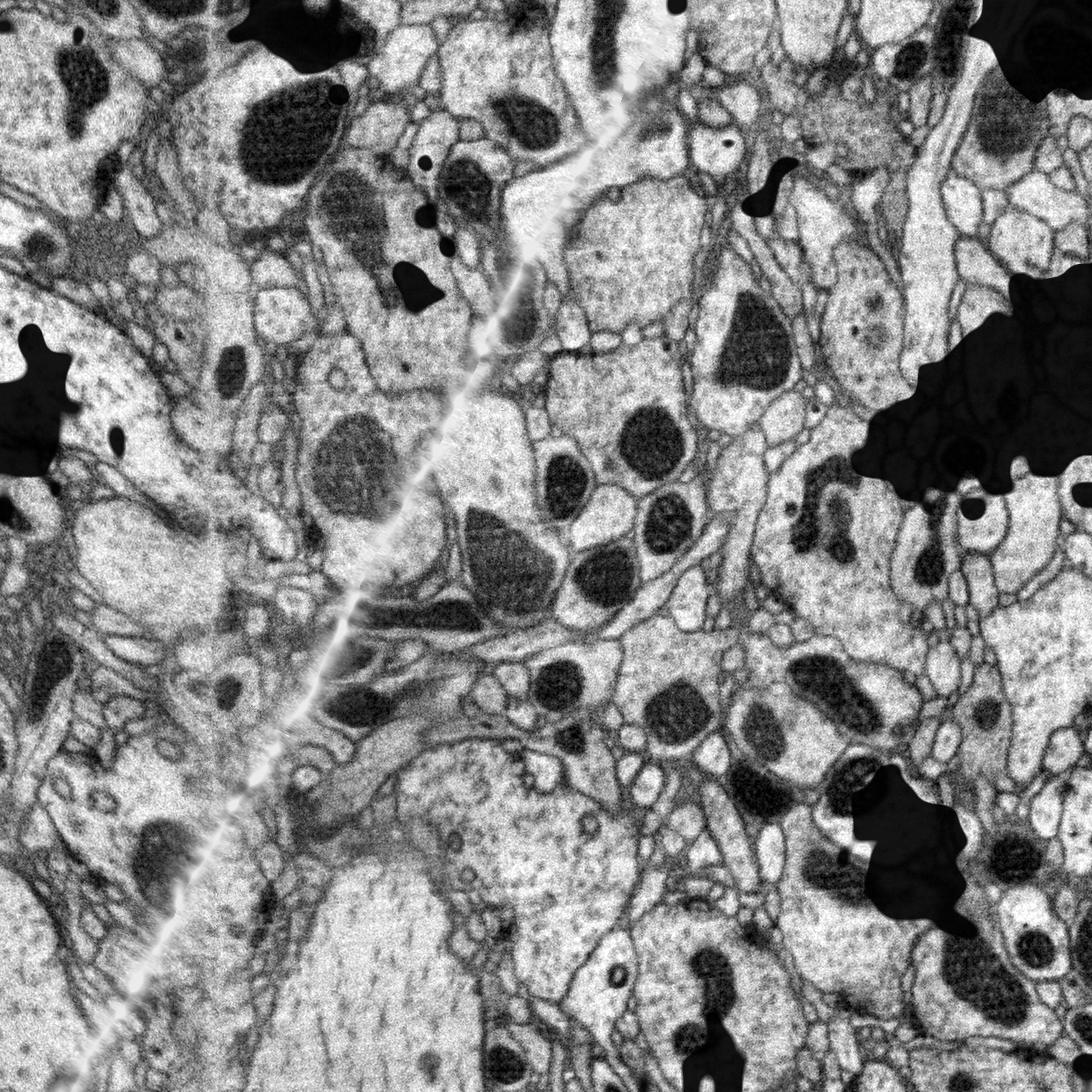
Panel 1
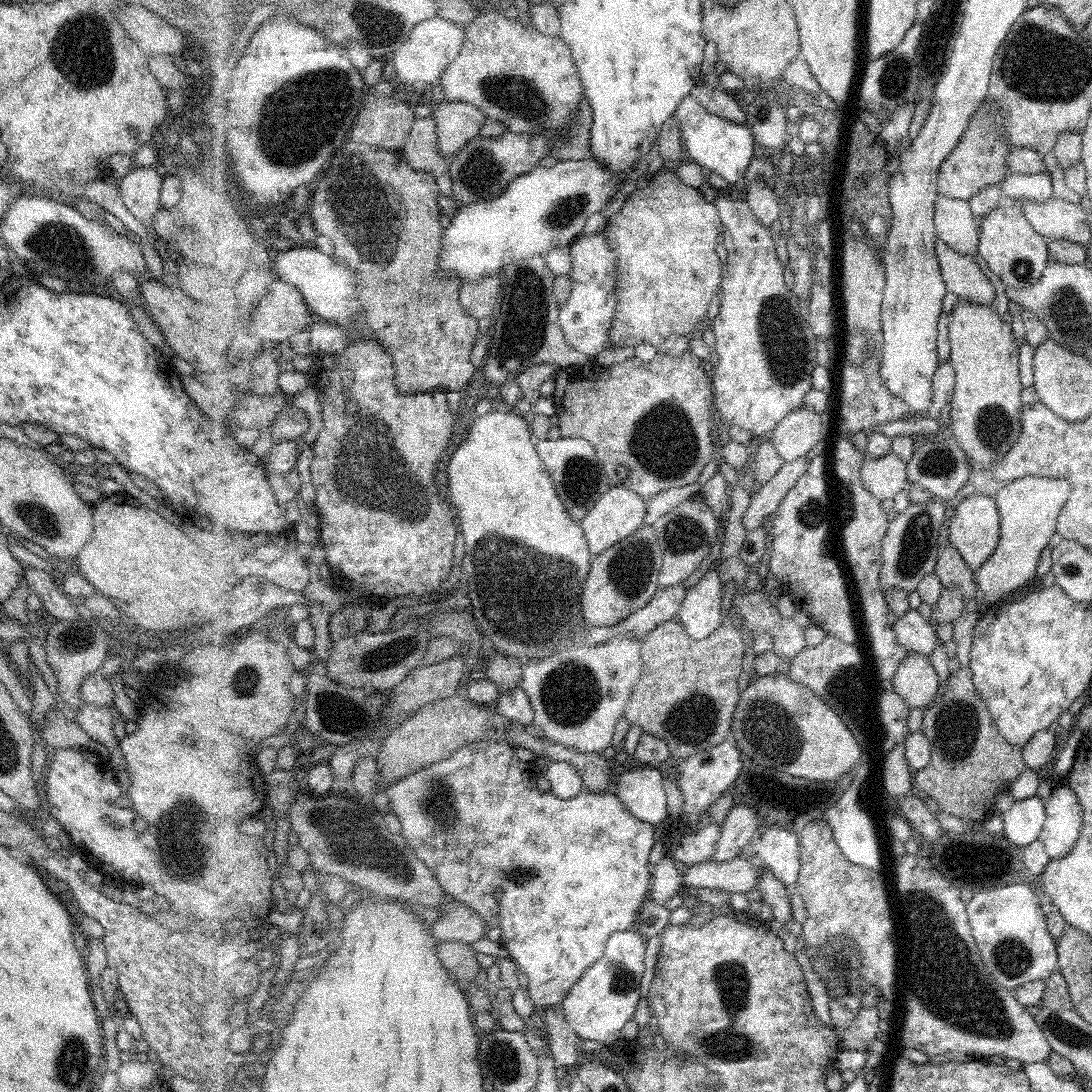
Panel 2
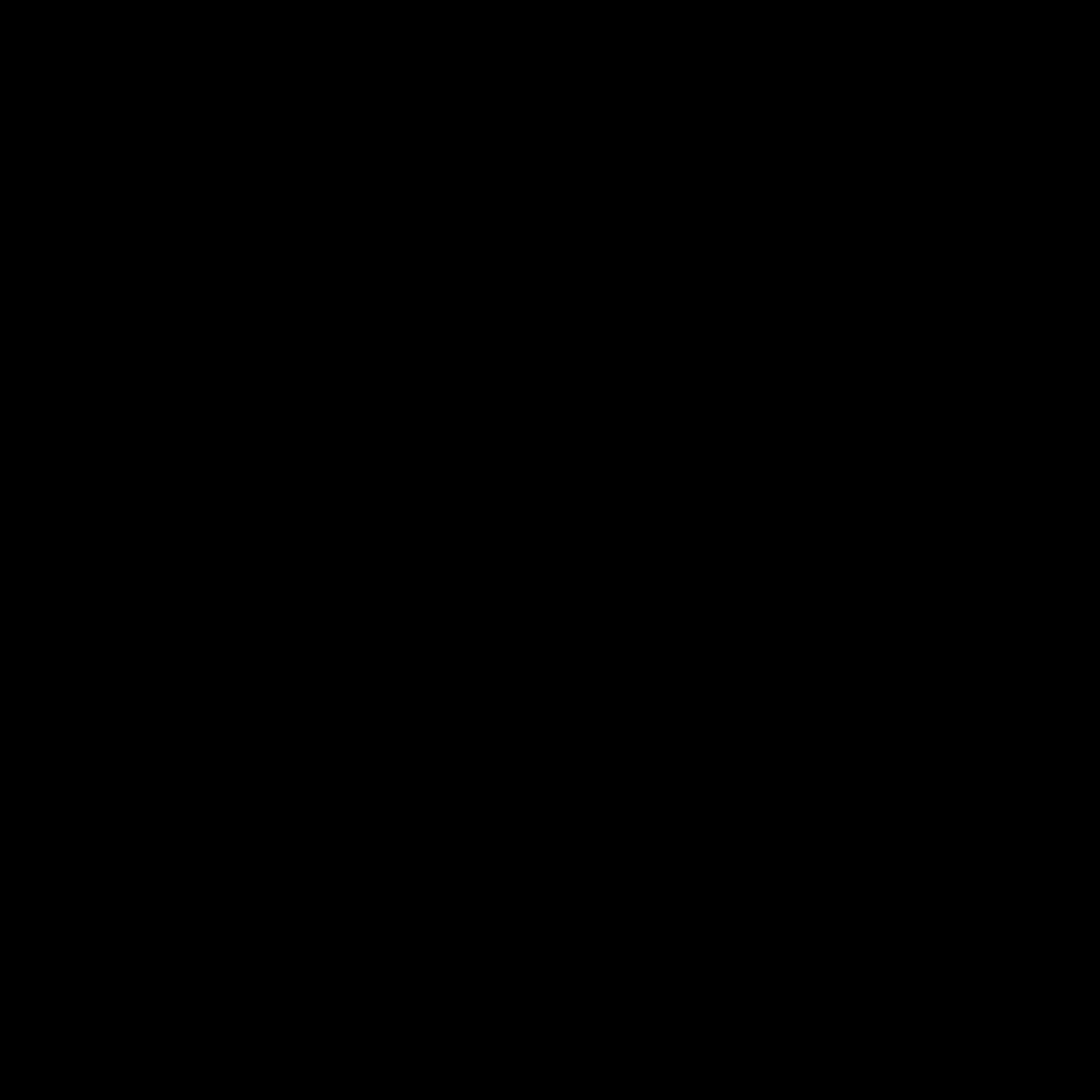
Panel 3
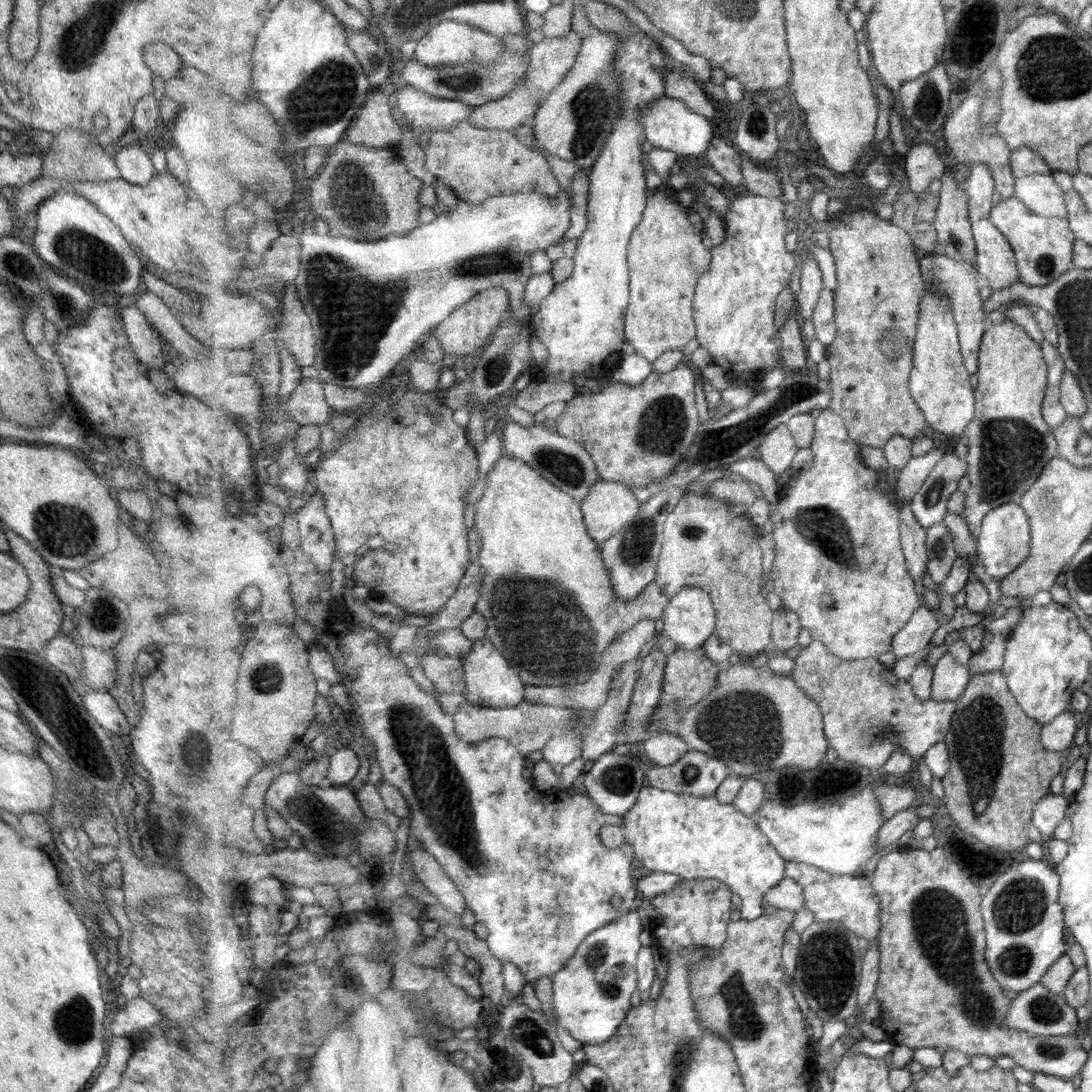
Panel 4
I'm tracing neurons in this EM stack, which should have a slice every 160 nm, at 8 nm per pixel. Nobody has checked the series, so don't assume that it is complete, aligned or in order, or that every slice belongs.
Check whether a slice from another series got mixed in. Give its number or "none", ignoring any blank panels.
none

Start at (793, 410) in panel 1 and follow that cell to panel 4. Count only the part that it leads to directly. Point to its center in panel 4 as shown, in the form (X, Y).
(779, 449)

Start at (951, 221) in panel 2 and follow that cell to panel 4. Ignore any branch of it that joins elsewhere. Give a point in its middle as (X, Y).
(997, 261)

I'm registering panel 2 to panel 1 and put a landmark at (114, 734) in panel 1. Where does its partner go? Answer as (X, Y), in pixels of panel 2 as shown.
(120, 728)

